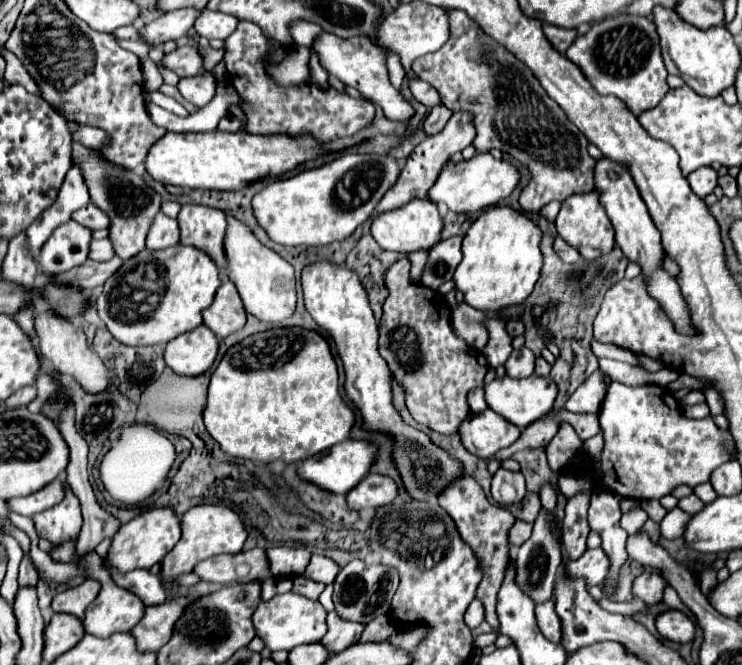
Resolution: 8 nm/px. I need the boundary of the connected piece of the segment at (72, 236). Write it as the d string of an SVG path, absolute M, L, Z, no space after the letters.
M75 221L59 225L41 247L41 253L37 257L39 273L57 275L85 263L89 243L91 231L87 231L87 227L79 227Z

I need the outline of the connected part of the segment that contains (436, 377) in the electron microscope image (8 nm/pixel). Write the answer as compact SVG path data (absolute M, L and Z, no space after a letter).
M403 257L387 273L389 297L379 321L379 353L405 389L405 405L411 417L441 435L451 435L471 413L467 393L483 387L489 365L481 351L469 347L453 333L447 299L421 283L411 283L409 267L411 261Z

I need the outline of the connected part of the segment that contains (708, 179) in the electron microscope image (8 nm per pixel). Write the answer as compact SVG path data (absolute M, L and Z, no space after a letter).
M699 167L691 175L687 175L687 181L699 199L705 199L709 193L713 193L717 185L717 173L711 167Z

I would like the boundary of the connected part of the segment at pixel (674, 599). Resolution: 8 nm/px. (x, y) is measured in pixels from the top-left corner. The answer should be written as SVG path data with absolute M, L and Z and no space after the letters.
M667 585L665 587L665 593L663 593L663 603L667 605L667 607L671 607L671 609L683 609L687 615L691 615L691 619L695 619L695 615L681 603L681 599L679 599L679 595L677 595L677 591L671 587L671 585Z

